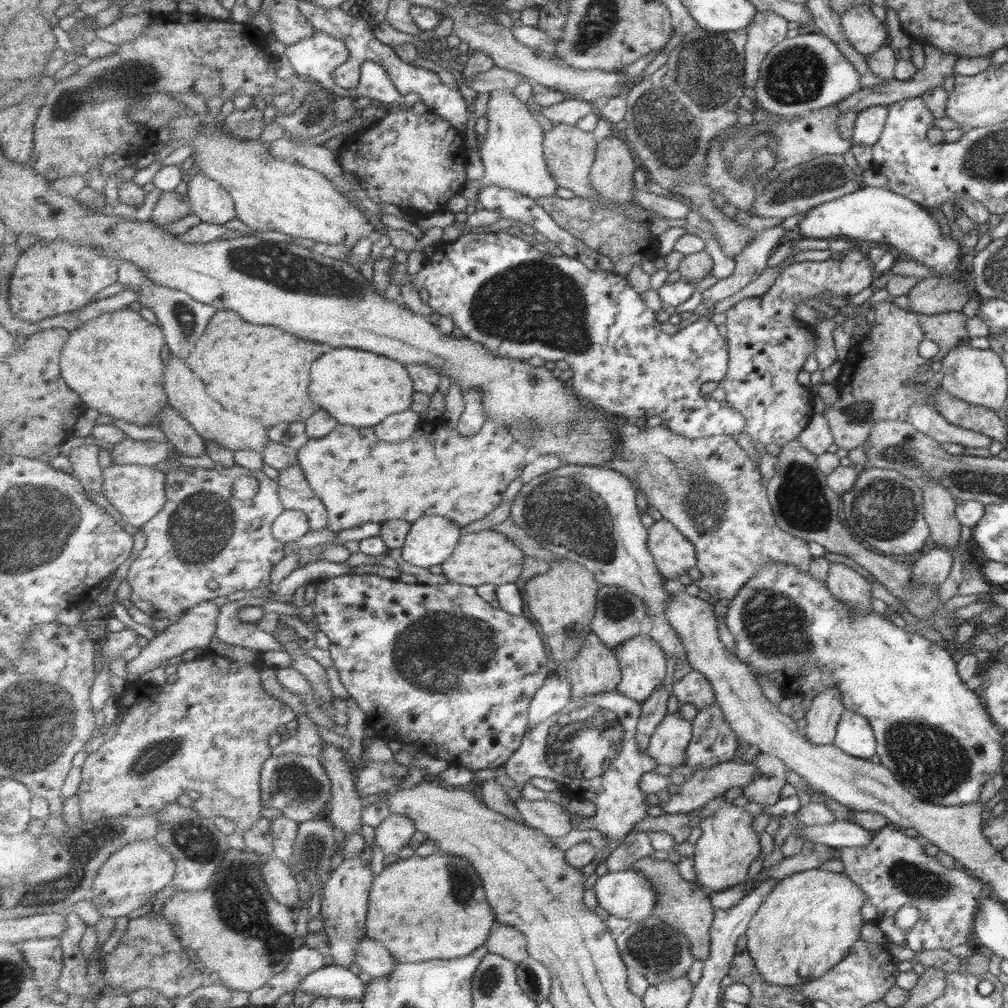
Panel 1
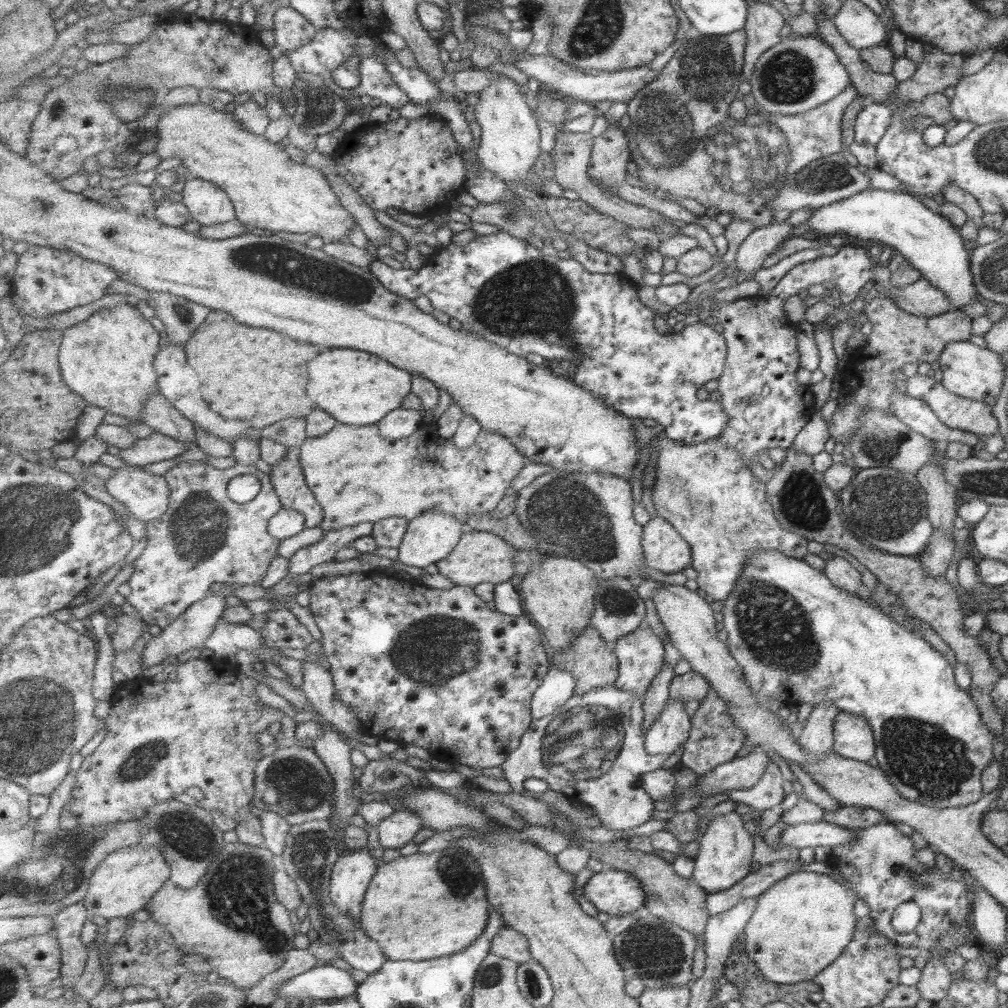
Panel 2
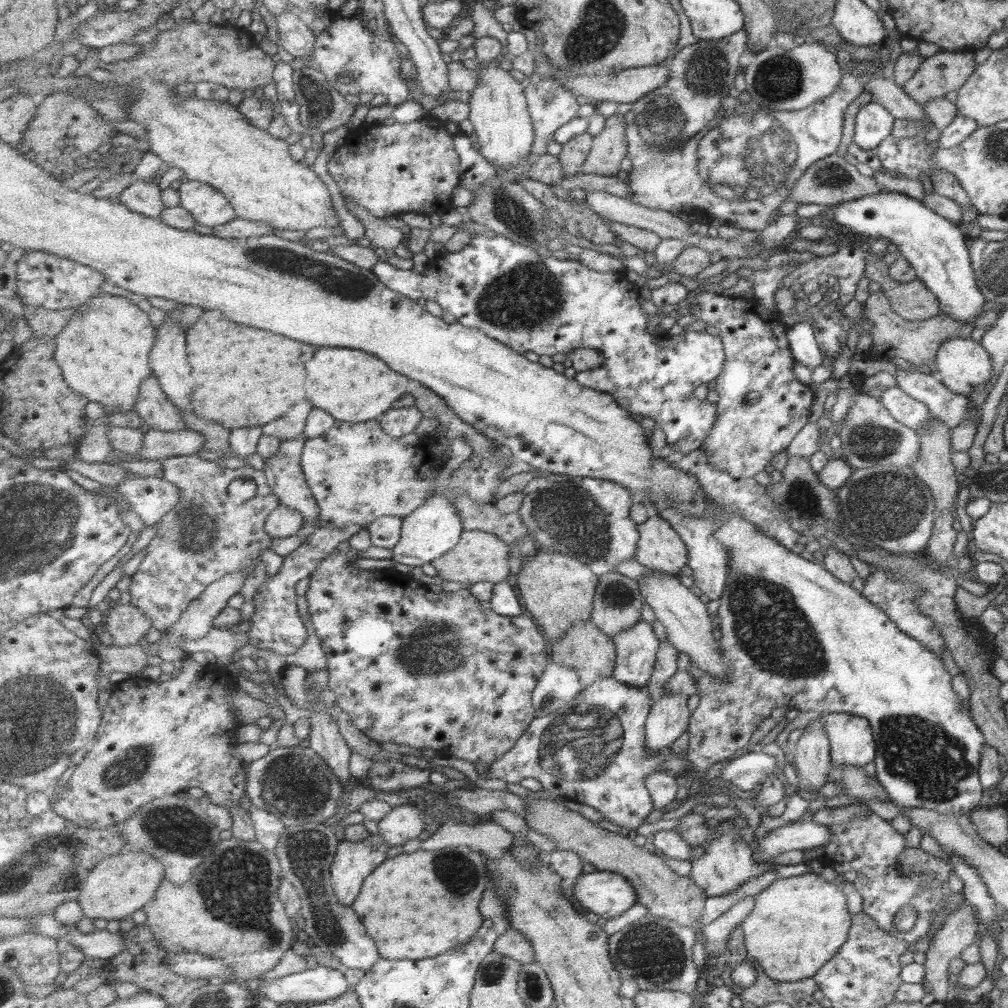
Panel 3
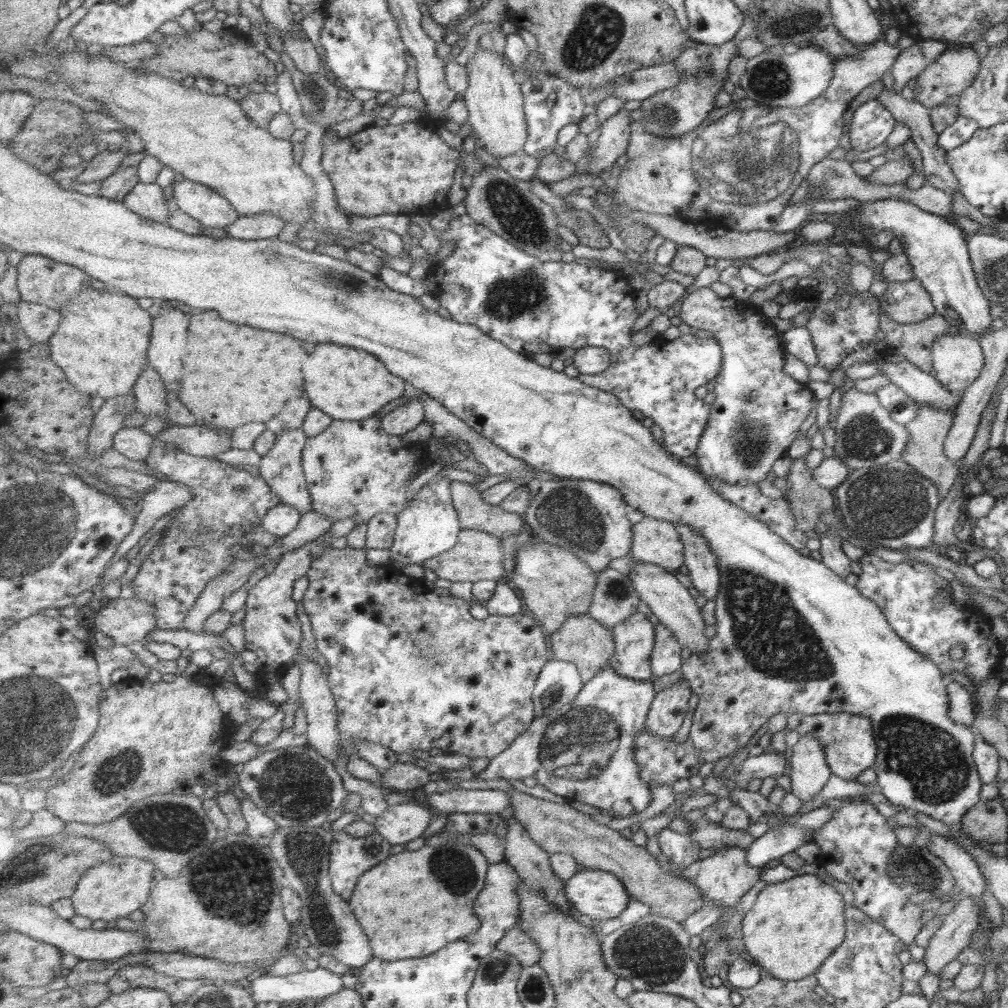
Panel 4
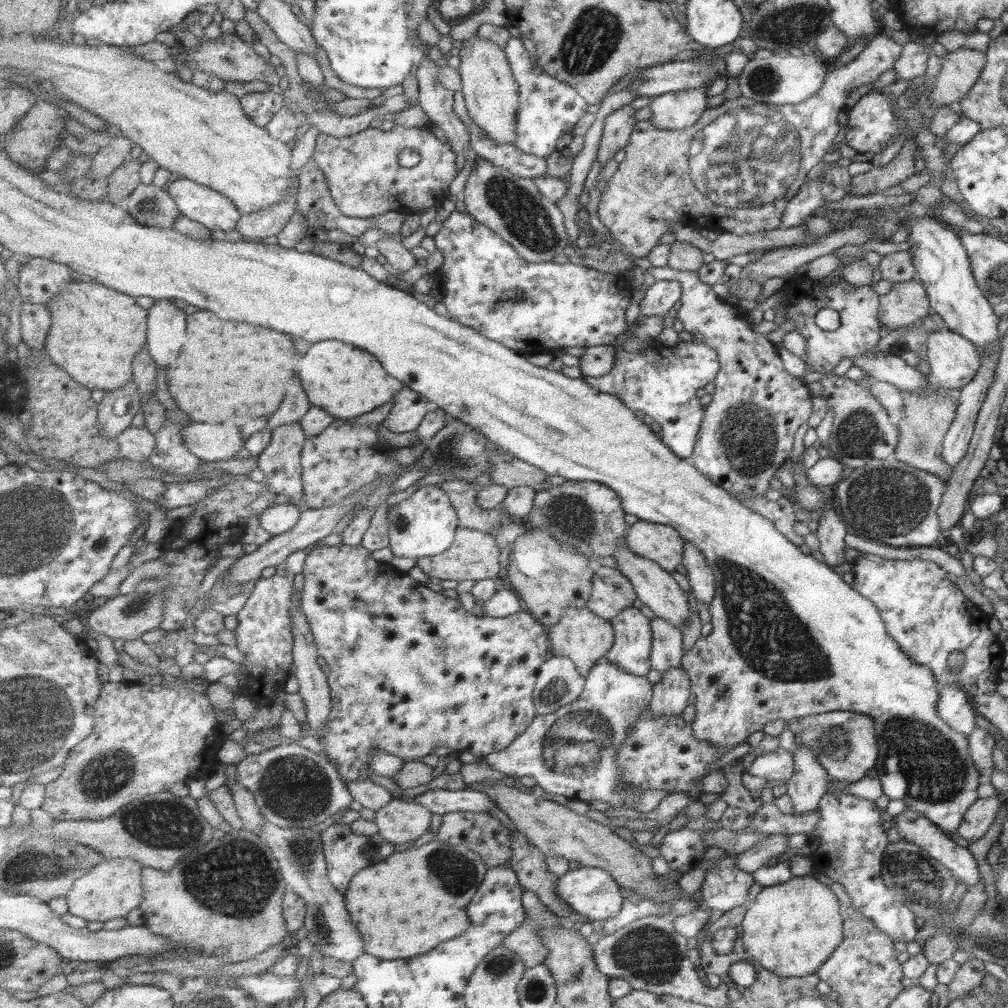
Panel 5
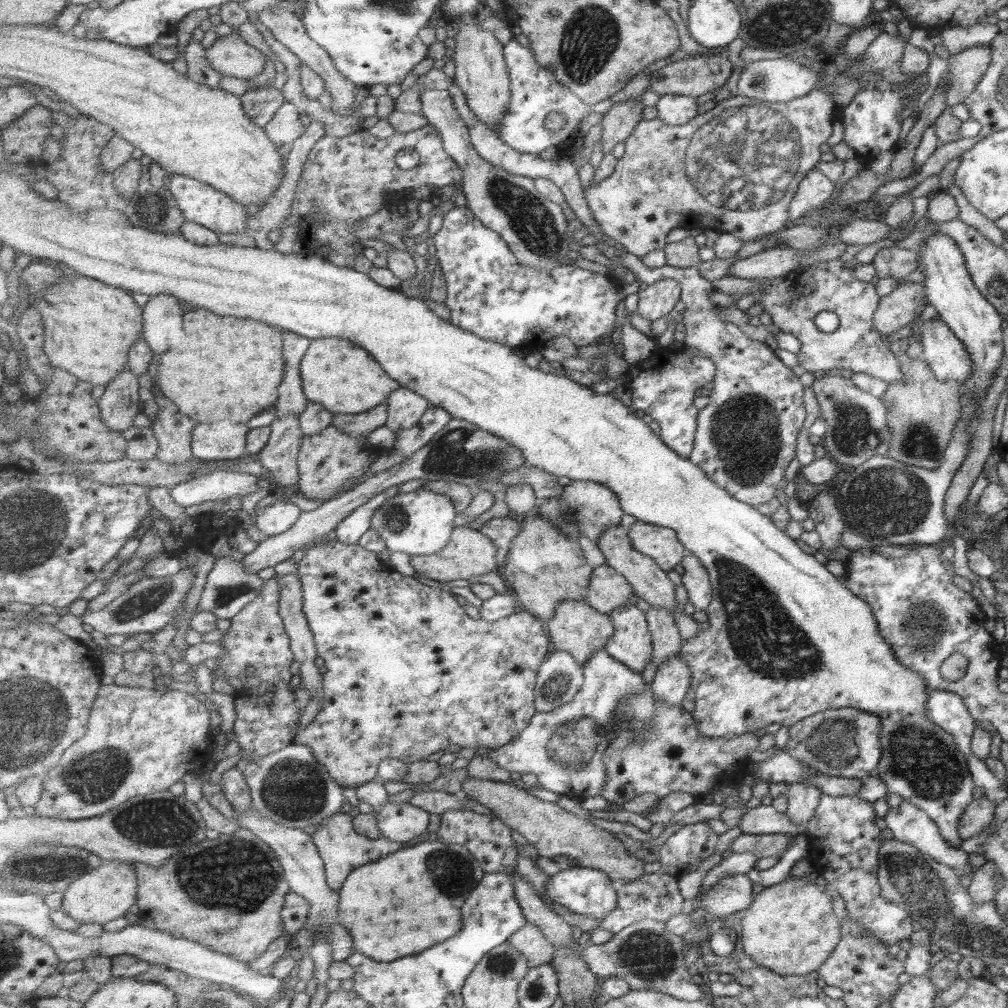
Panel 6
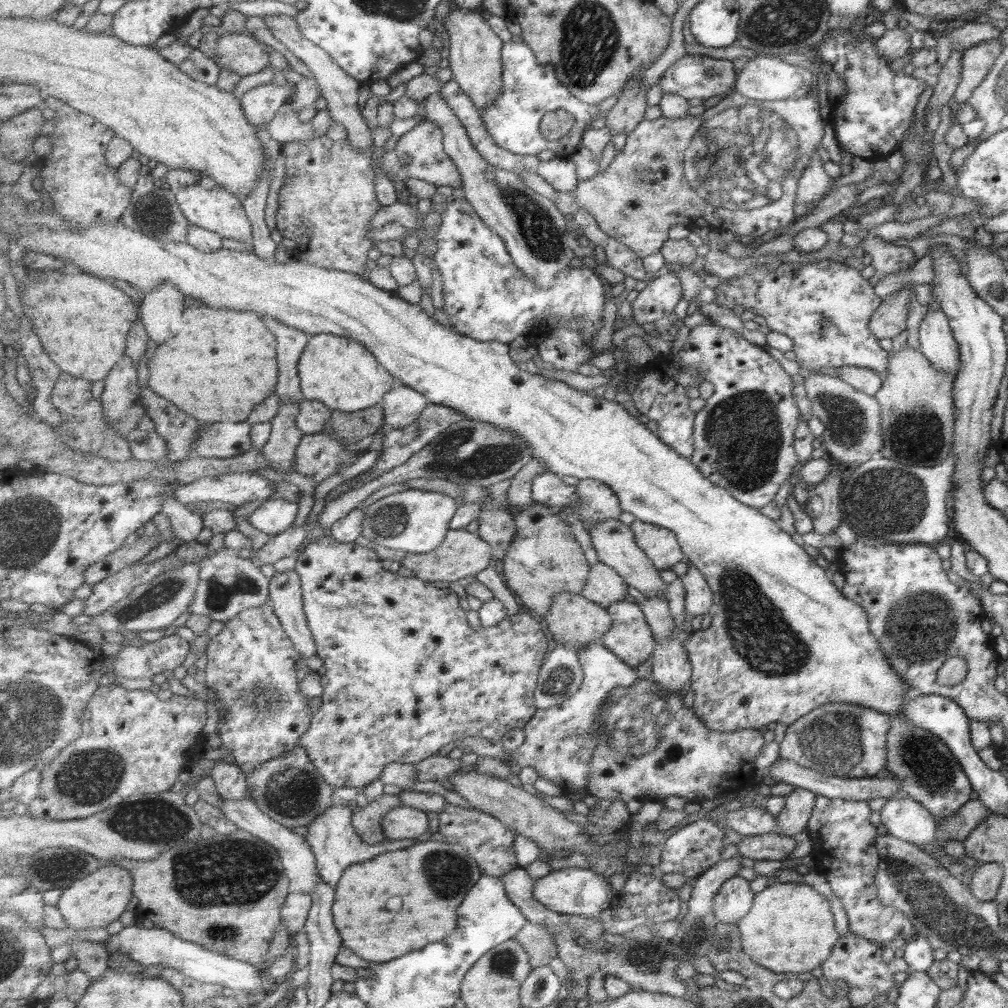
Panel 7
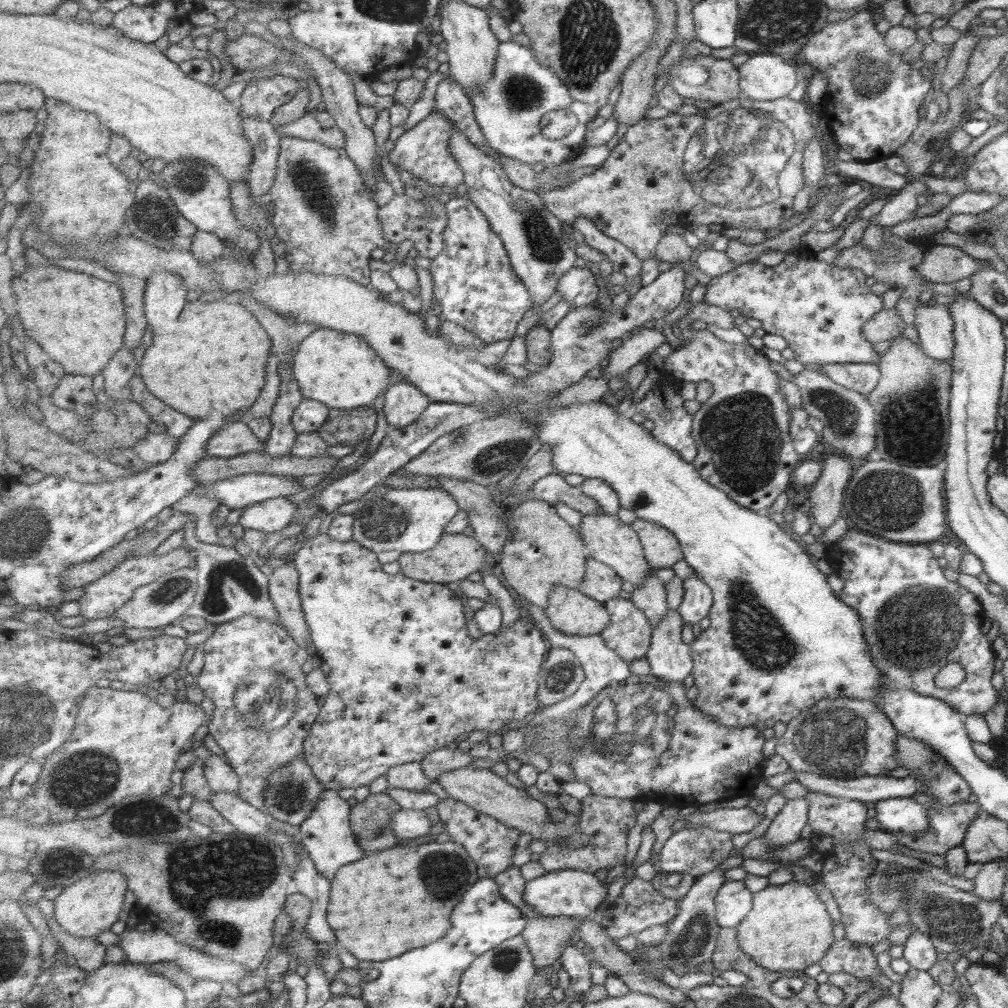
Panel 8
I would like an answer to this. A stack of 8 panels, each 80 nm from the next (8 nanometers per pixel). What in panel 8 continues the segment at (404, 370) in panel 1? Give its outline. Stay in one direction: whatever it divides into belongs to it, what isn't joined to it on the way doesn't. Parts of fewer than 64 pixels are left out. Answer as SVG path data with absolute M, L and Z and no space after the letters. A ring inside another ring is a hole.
M321 328L313 332L299 348L297 356L293 361L295 378L299 383L300 390L304 397L323 402L331 409L341 409L354 412L357 408L371 408L375 403L375 398L390 388L394 377L390 376L390 368L385 366L385 362L375 350L365 340L357 334L347 334L337 330Z

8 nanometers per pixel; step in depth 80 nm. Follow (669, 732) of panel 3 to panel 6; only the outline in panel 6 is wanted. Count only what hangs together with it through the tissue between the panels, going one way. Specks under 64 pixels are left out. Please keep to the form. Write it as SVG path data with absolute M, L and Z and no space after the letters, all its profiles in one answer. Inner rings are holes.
M681 654L670 656L658 665L651 686L658 701L681 707L689 688L692 688L692 672Z

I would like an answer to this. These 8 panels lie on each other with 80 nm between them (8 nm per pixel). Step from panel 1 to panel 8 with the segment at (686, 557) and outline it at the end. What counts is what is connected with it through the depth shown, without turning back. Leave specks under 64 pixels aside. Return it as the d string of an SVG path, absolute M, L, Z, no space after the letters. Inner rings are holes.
M636 517L631 525L640 535L644 555L655 570L671 568L673 564L685 560L680 539L672 530L656 522L644 521L639 517Z

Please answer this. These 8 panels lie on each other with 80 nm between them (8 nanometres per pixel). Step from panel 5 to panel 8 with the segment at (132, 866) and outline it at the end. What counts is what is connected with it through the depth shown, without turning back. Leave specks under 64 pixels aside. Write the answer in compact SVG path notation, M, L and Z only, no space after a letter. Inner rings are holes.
M93 871L90 875L80 879L76 883L64 888L64 892L55 899L56 921L71 936L91 937L95 939L97 934L111 930L111 926L119 920L121 908L125 904L125 892L129 890L129 877L125 877L123 873L116 871Z

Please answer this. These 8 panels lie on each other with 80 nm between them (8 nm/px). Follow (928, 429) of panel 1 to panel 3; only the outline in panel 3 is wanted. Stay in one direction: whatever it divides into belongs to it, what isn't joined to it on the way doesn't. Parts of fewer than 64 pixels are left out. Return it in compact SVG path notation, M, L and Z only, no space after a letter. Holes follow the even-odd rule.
M898 387L885 388L879 403L887 413L897 422L916 430L917 427L928 425L933 416L927 407L917 400L904 394Z

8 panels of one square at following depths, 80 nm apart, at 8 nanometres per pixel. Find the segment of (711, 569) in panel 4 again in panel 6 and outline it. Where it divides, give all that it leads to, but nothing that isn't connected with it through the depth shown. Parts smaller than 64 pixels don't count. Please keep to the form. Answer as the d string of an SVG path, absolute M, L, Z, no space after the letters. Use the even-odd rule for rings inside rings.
M687 553L682 562L685 572L682 574L682 582L687 587L690 602L697 611L707 611L712 604L711 578L708 570L701 564L697 555Z

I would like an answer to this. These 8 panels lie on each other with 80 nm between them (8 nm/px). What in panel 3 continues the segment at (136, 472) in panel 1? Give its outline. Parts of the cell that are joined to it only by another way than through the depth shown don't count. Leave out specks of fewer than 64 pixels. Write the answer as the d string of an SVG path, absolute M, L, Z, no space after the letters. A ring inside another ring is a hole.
M133 476L121 485L109 486L123 496L130 509L145 522L154 526L179 504L181 489L168 479L155 476Z

